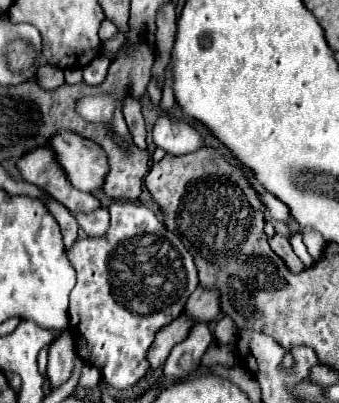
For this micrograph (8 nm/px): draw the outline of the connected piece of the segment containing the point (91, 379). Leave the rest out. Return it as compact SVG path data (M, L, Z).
M85 365L85 367L81 369L77 387L95 387L95 385L99 383L99 379L101 379L101 375L99 375L97 367L89 367L89 365Z

